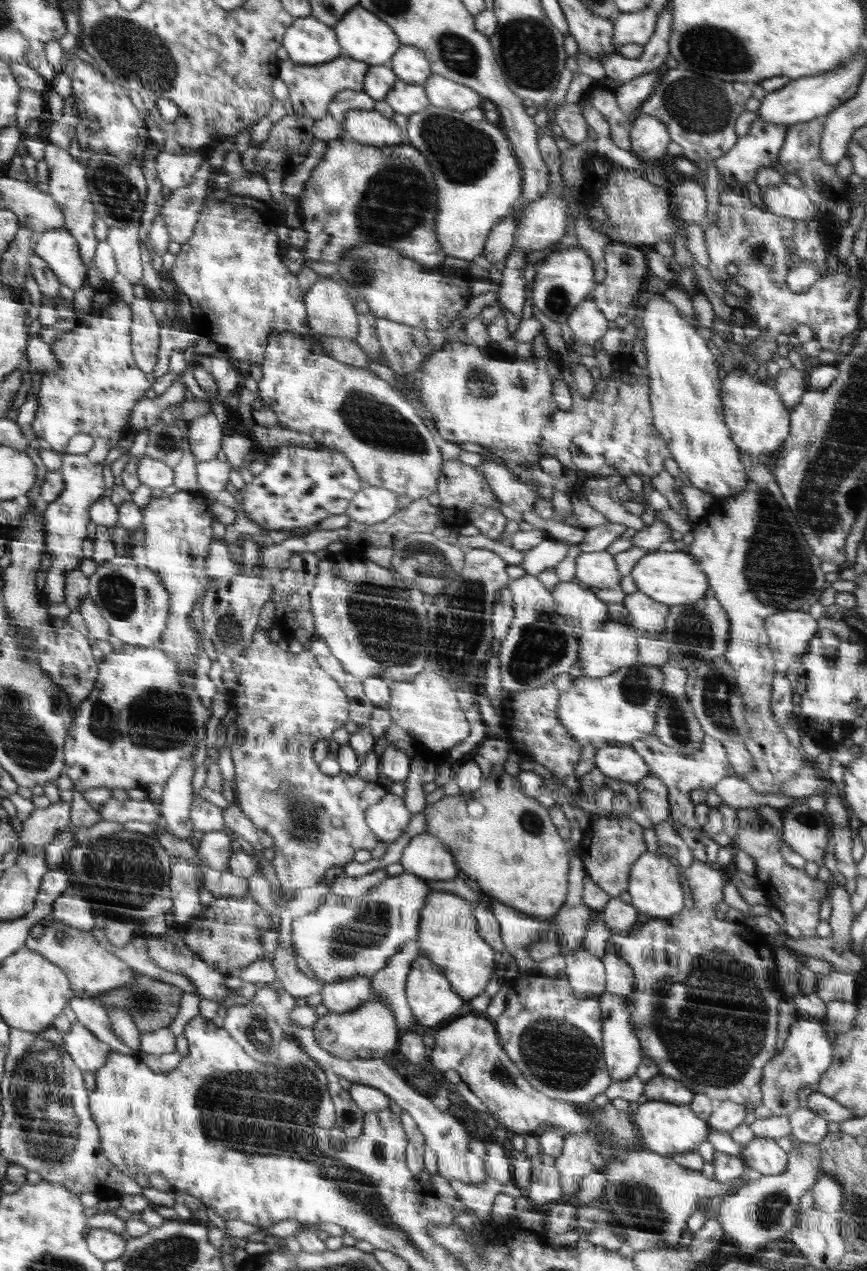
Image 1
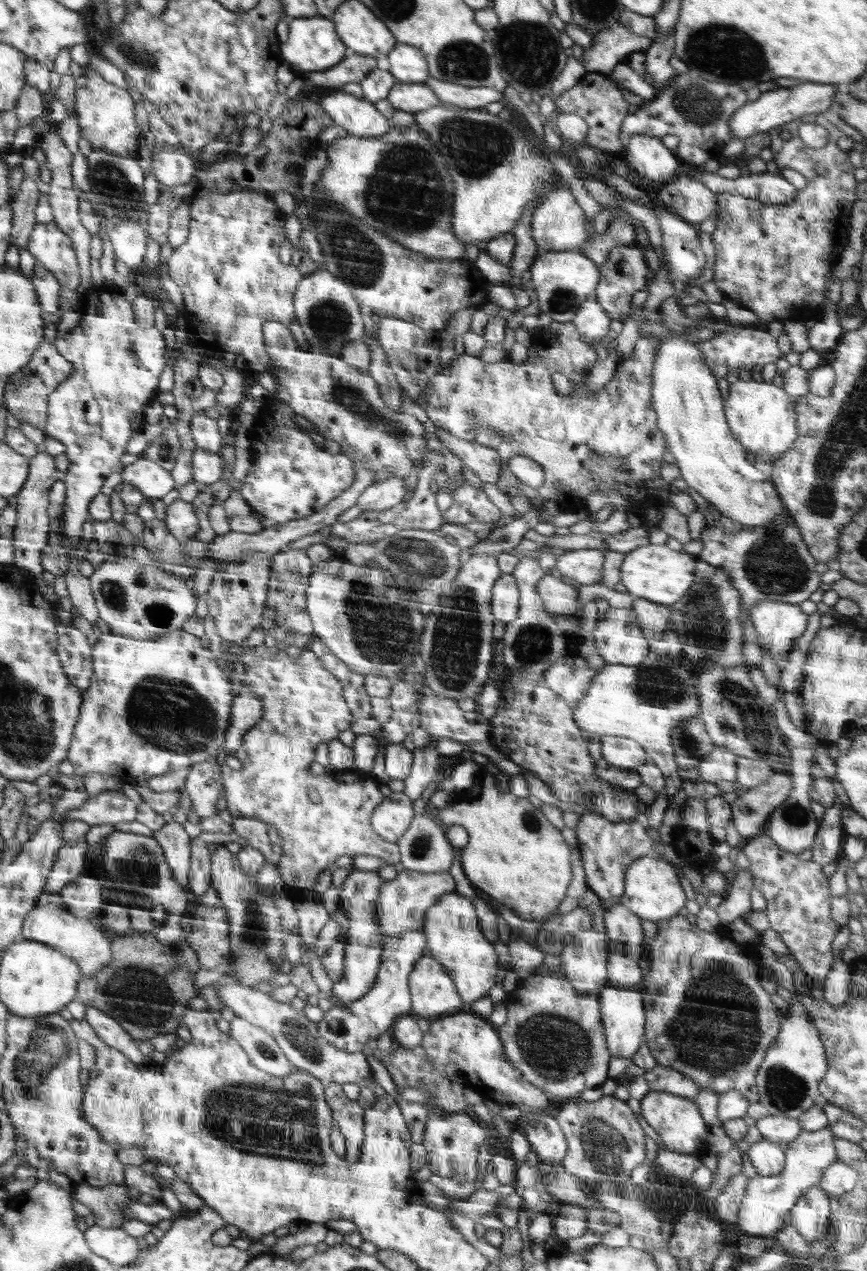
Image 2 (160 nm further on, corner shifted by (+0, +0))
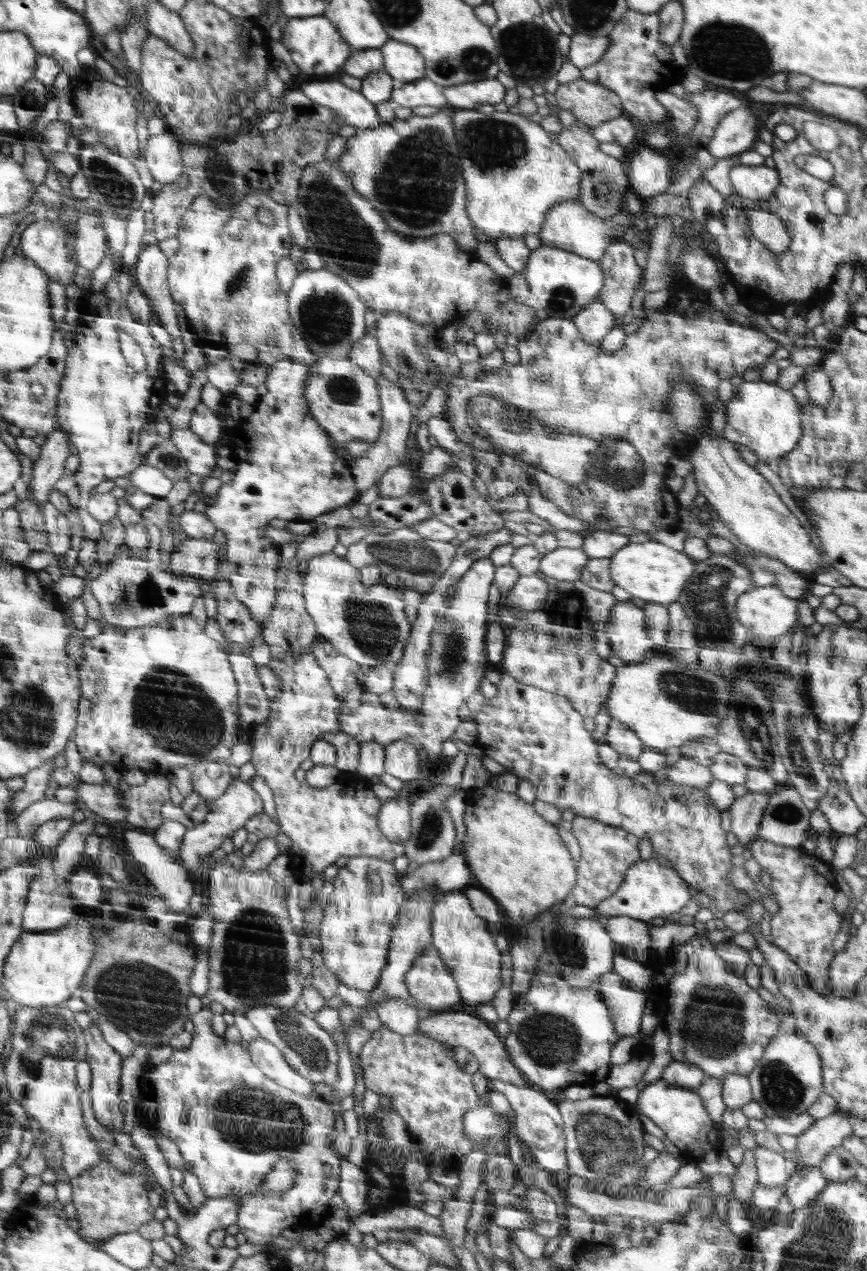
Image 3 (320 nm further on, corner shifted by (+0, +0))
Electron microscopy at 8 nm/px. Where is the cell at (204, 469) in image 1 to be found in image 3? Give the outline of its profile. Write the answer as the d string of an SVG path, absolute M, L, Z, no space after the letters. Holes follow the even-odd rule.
M190 428L174 429L169 438L180 451L191 474L208 475L216 466L216 446L204 442Z

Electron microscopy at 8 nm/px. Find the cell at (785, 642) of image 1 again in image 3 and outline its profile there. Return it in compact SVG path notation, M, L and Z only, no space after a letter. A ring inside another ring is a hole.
M775 586L752 587L741 594L735 604L737 619L748 629L749 640L756 646L774 647L779 636L791 630L798 620L798 600L788 598Z

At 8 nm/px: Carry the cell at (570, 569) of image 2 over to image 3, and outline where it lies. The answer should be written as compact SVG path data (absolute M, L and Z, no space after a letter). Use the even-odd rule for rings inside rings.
M558 547L541 557L539 571L550 578L566 580L572 584L579 579L588 559L589 556L581 548Z

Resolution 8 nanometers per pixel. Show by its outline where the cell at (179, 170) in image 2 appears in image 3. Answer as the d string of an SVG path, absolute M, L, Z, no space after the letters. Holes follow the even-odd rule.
M169 131L160 136L149 136L145 160L156 182L165 185L174 182L182 174L184 167L180 143L176 135Z

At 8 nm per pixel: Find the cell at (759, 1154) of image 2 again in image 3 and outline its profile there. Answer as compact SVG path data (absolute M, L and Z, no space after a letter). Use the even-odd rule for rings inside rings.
M757 1145L754 1148L757 1184L760 1187L770 1188L780 1186L789 1179L786 1172L786 1160L773 1150Z

